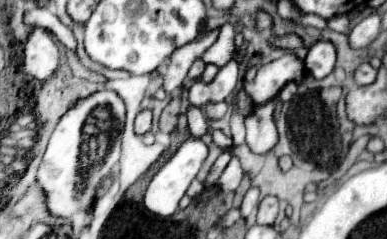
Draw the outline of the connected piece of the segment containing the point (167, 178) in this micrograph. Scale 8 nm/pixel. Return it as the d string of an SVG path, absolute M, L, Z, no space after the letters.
M189 137L187 141L183 141L179 145L179 149L173 153L173 157L153 175L153 179L145 191L145 207L157 217L171 217L177 211L177 205L179 205L181 197L185 195L185 191L189 189L191 181L197 177L207 155L209 155L209 147L203 143L203 139Z

